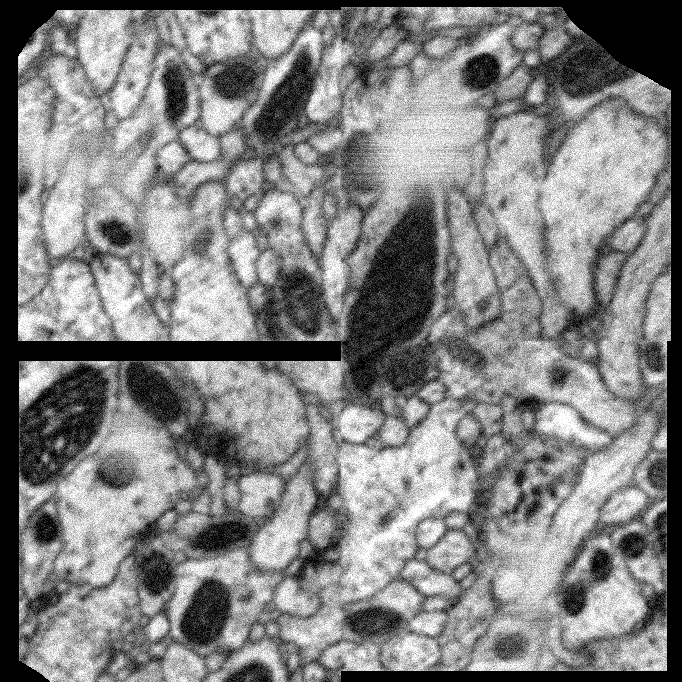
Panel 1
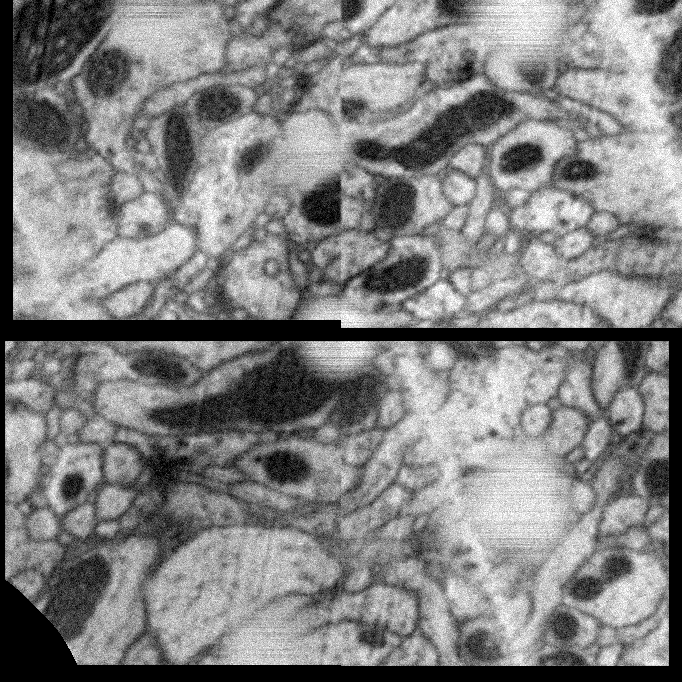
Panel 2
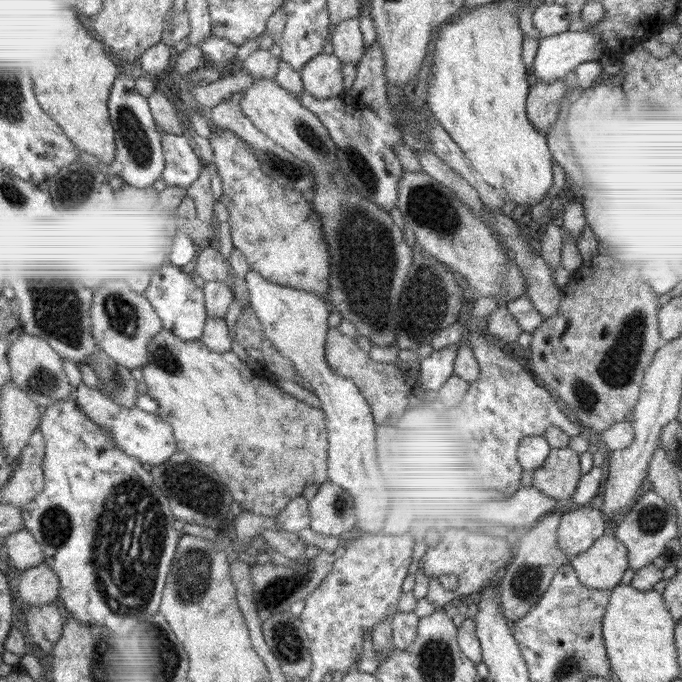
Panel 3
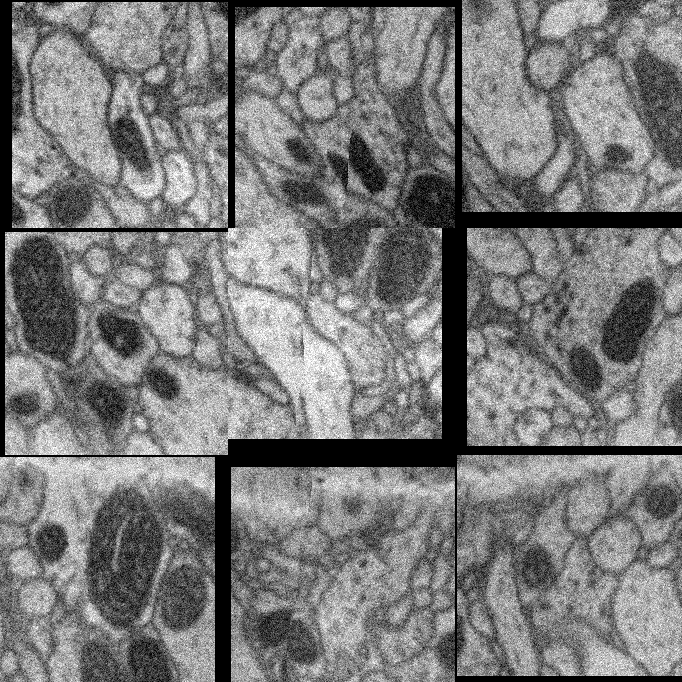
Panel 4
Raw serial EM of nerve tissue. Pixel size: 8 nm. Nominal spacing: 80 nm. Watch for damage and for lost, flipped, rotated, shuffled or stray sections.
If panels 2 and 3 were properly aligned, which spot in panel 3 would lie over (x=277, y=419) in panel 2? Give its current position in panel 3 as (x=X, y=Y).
(x=384, y=227)

